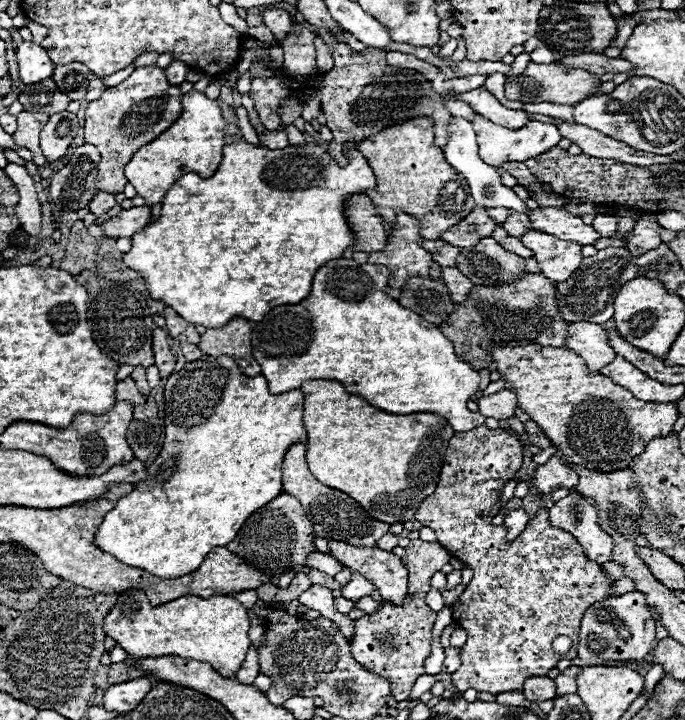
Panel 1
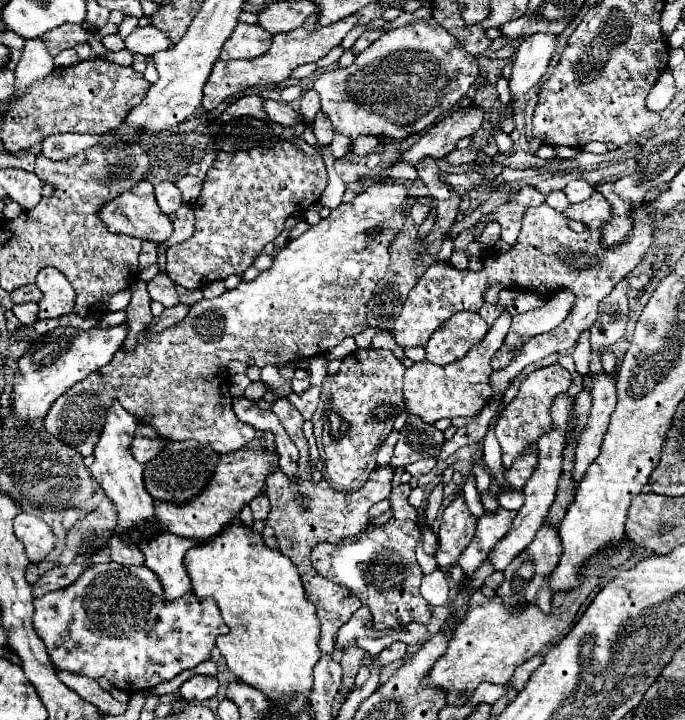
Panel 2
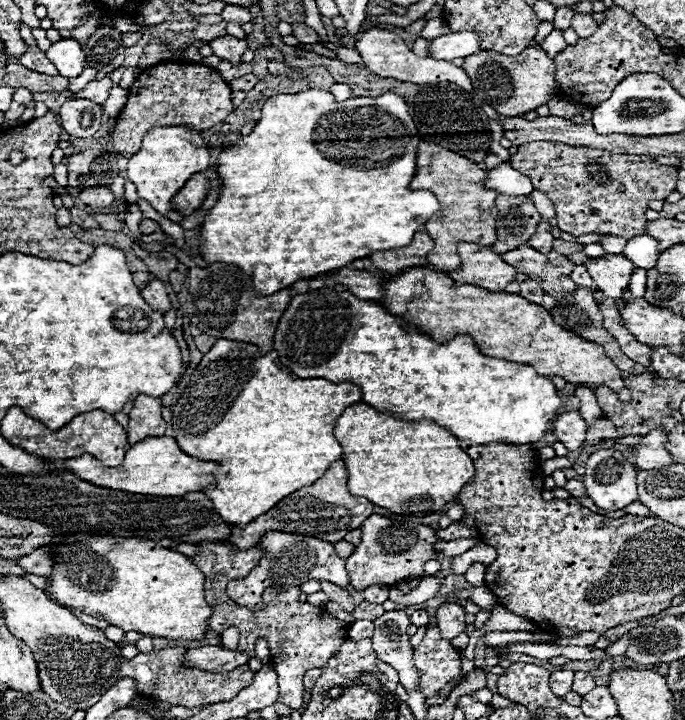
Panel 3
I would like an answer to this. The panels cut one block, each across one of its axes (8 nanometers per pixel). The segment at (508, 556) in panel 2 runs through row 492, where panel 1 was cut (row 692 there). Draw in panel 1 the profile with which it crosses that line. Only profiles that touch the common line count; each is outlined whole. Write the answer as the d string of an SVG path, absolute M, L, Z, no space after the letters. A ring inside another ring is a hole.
M530 676L530 678L526 678L526 682L524 682L524 696L530 702L544 702L544 700L556 698L554 680L548 678L548 676L542 676L542 678Z

